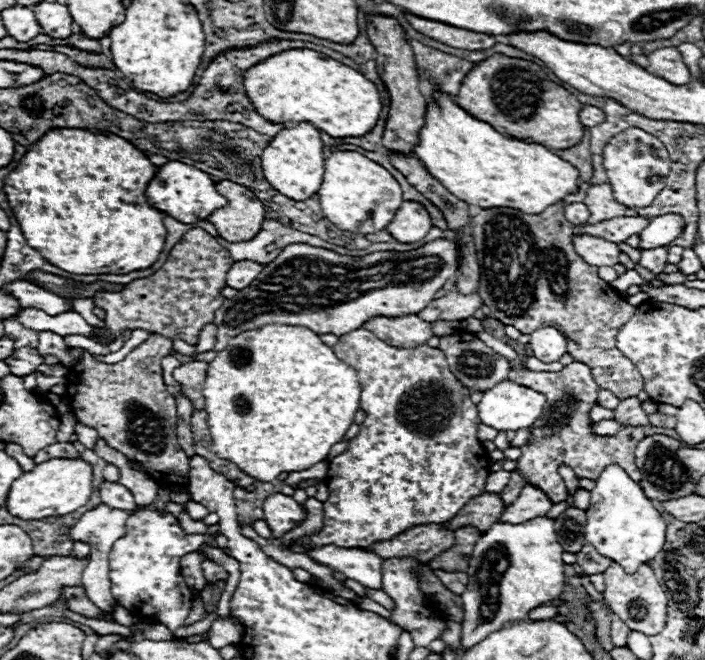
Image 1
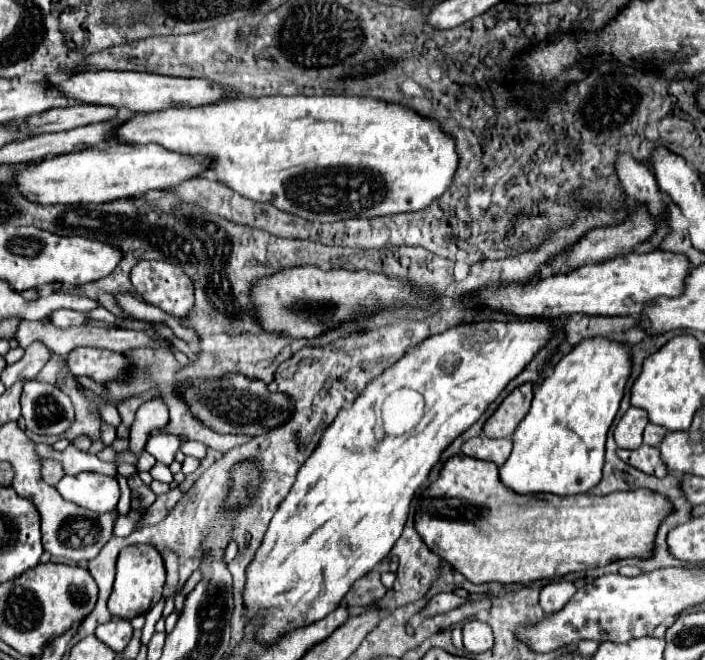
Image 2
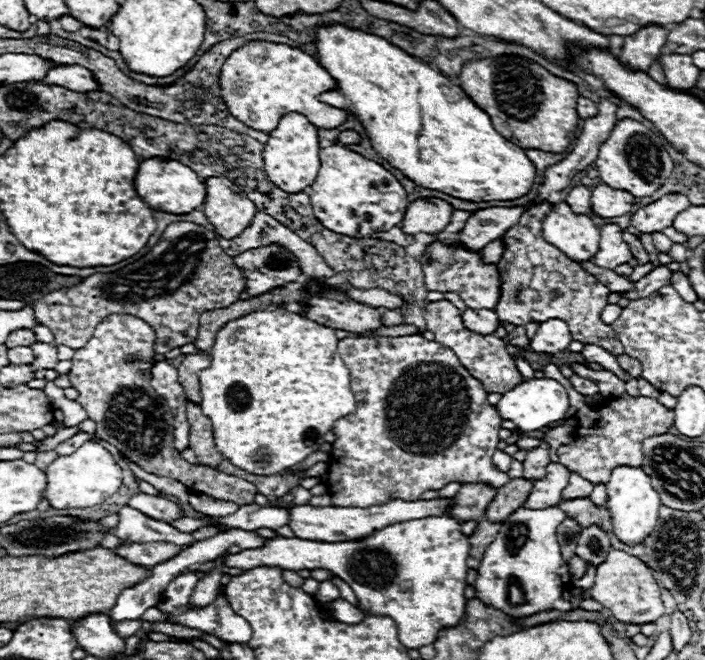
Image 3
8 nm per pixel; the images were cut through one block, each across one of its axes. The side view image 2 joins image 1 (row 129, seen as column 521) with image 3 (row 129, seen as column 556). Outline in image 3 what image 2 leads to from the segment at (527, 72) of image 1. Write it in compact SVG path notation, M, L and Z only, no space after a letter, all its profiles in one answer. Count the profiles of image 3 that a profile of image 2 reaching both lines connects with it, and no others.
M502 54L470 60L462 66L458 86L490 116L492 126L520 148L564 152L578 128L578 88L528 58Z

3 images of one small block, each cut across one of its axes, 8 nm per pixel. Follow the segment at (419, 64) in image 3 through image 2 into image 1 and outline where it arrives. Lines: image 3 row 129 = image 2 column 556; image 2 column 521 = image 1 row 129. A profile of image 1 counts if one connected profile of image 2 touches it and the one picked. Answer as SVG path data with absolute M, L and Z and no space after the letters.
M434 94L426 112L426 124L420 130L420 146L416 146L416 156L422 164L438 178L446 190L464 200L470 206L478 208L516 208L526 214L542 214L548 206L564 200L568 194L576 194L580 188L580 172L570 162L556 156L552 150L540 144L528 144L522 140L506 138L498 134L490 124L472 118L460 106L456 106L448 94Z

